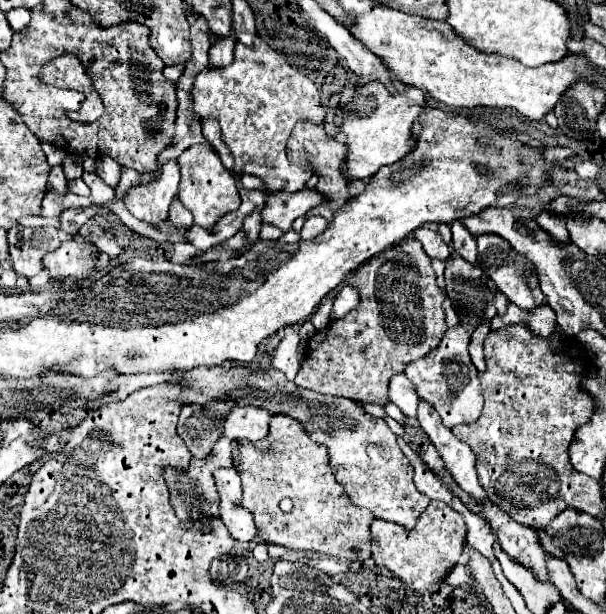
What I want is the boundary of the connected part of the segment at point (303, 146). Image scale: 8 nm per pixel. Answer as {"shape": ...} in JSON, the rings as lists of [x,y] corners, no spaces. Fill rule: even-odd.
{"shape":[[[308,121],[296,123],[296,127],[294,127],[294,131],[288,139],[288,159],[290,159],[290,163],[312,167],[312,173],[318,175],[316,191],[322,191],[324,195],[328,195],[328,201],[334,201],[338,207],[348,203],[348,197],[350,197],[348,195],[348,181],[340,173],[340,165],[344,163],[344,151],[346,151],[344,143],[330,137],[324,131],[322,125],[308,123]]]}

